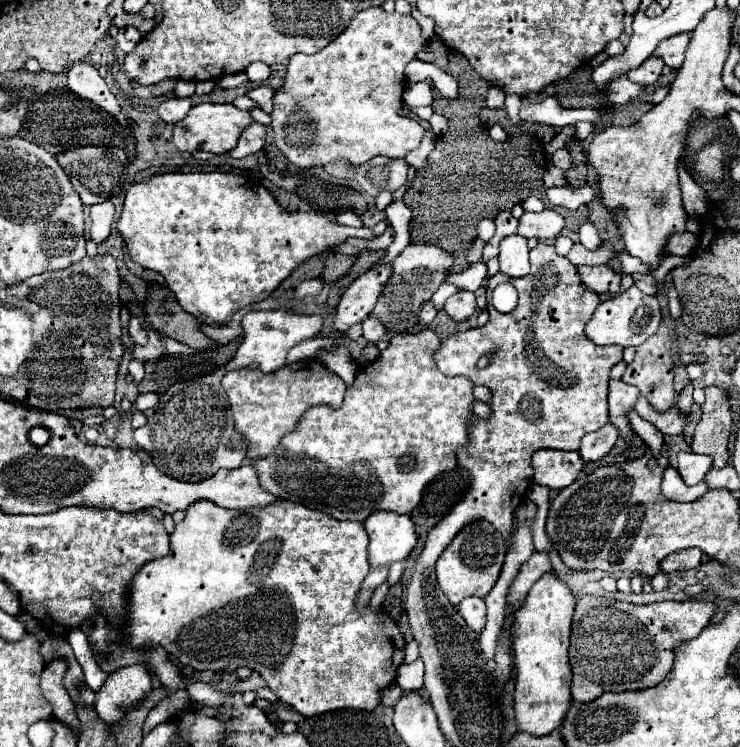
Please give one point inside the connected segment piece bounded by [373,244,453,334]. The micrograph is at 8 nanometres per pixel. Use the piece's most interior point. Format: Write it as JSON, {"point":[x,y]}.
{"point":[418,271]}

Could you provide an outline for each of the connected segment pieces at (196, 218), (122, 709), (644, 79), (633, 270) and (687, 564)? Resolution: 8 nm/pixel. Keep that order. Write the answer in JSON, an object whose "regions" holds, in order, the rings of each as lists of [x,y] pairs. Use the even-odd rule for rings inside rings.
{"regions":[[[[169,172],[169,174],[155,174],[143,182],[137,182],[133,186],[127,188],[125,192],[125,204],[123,204],[123,212],[121,218],[117,222],[117,234],[125,240],[127,248],[129,248],[129,256],[133,262],[137,262],[141,268],[153,270],[157,274],[163,274],[169,290],[175,294],[177,302],[181,304],[181,308],[197,318],[205,318],[209,320],[209,324],[225,324],[237,310],[265,300],[283,280],[287,280],[291,276],[291,272],[301,266],[303,262],[311,260],[313,256],[319,256],[339,244],[343,244],[347,238],[371,238],[373,230],[363,226],[363,228],[347,228],[335,222],[335,218],[327,216],[327,214],[315,214],[315,212],[289,212],[285,210],[275,196],[253,176],[237,176],[237,174],[221,174],[221,172],[195,172],[195,174],[177,174],[177,172]]],[[[135,664],[121,668],[105,680],[101,690],[95,694],[97,716],[109,726],[119,724],[133,708],[149,698],[153,692],[151,674],[147,666]]],[[[649,58],[645,60],[645,64],[641,64],[641,68],[633,68],[627,72],[629,80],[641,84],[641,86],[649,86],[649,84],[655,84],[657,78],[661,76],[661,70],[663,70],[663,62],[659,58]]],[[[619,254],[619,260],[621,260],[621,264],[623,264],[623,272],[629,272],[629,274],[651,274],[653,270],[647,266],[647,264],[643,264],[639,258],[633,258],[633,256],[629,256],[629,254]]],[[[689,548],[689,550],[681,550],[681,552],[675,552],[675,554],[669,554],[661,562],[661,572],[675,574],[677,570],[699,568],[699,564],[701,564],[701,550],[699,548]]]]}

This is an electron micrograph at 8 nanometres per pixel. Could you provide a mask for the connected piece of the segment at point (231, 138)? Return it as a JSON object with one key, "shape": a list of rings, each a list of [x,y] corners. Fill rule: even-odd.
{"shape":[[[197,104],[189,110],[187,118],[173,128],[173,142],[181,152],[207,150],[213,154],[227,154],[237,146],[241,132],[253,122],[249,112],[239,110],[233,104]]]}

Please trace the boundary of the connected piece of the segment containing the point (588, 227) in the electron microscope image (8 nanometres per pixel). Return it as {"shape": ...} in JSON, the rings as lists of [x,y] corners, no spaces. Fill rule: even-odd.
{"shape":[[[585,222],[579,228],[579,242],[585,242],[587,248],[599,248],[603,244],[603,240],[597,234],[597,228],[591,222]]]}

